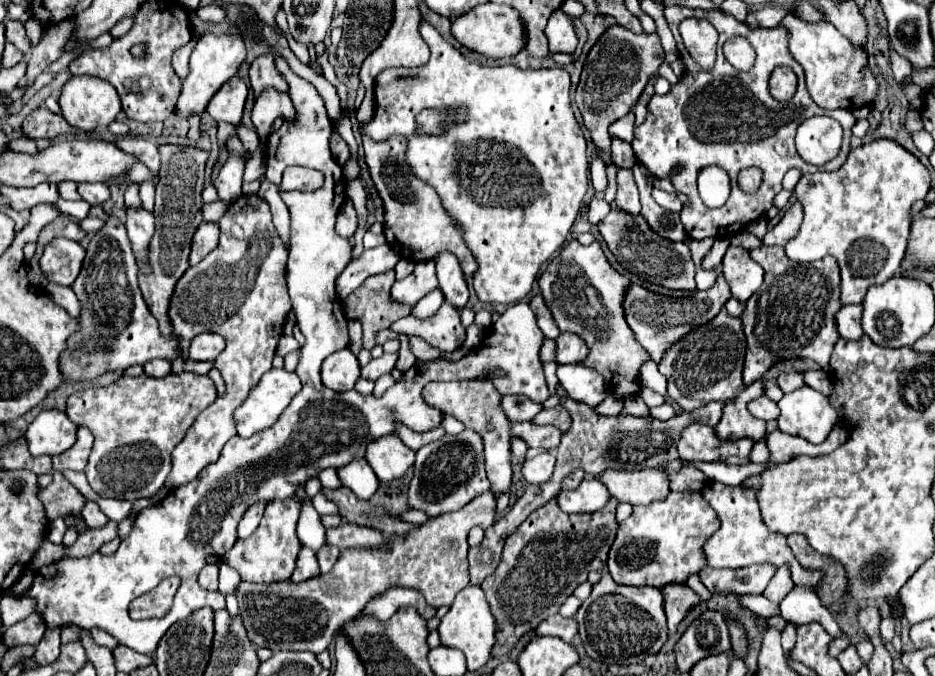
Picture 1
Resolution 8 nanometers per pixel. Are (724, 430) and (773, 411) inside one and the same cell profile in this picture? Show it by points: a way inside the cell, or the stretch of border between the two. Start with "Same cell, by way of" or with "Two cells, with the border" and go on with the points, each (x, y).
Two cells, with the border (764, 395), (751, 400), (747, 406), (755, 418), (760, 418), (766, 423)

